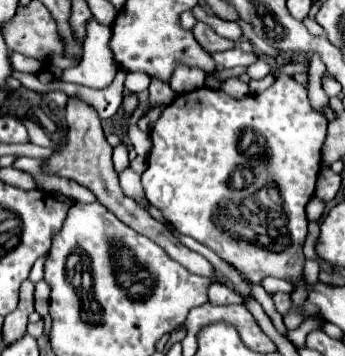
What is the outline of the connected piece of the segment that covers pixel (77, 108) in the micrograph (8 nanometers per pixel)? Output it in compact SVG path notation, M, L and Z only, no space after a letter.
M72 98L72 100L68 102L68 106L66 106L66 122L68 122L68 140L66 140L64 148L56 150L56 152L48 158L48 164L46 164L44 170L46 170L48 174L64 176L64 178L76 180L78 184L86 186L88 190L94 192L94 196L98 198L98 202L104 204L116 218L120 218L120 220L122 220L124 224L128 224L132 230L136 230L136 232L148 236L150 240L156 240L156 244L158 244L160 248L164 248L164 252L166 252L172 260L180 262L186 270L190 270L190 272L194 272L194 274L208 276L208 278L214 280L214 274L212 274L214 268L212 268L212 264L210 264L204 256L200 256L200 254L188 250L186 246L182 246L182 244L170 234L170 230L168 230L162 222L154 220L154 218L148 214L148 210L140 208L134 200L130 200L130 198L122 192L122 188L120 188L120 184L118 184L118 174L116 174L116 170L114 170L114 166L112 166L112 146L106 142L106 136L104 136L104 132L102 132L100 118L98 118L96 110L94 110L92 106L88 106L86 102L82 102L82 100L78 100L78 98Z

